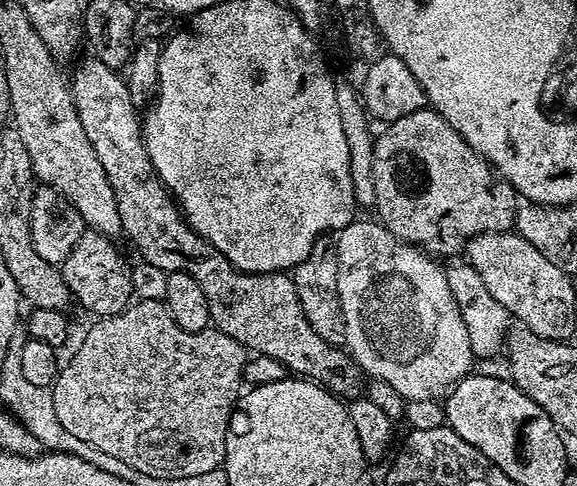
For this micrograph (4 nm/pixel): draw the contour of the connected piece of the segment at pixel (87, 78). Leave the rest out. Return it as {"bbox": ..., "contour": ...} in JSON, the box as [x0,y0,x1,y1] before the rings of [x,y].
{"bbox":[71,56,363,400],"contour":[[[85,56],[81,66],[74,68],[73,78],[71,74],[71,89],[79,124],[83,124],[83,132],[87,132],[87,140],[95,148],[99,164],[107,172],[107,184],[111,184],[111,192],[115,194],[121,234],[133,241],[134,248],[155,269],[193,278],[201,289],[200,297],[209,305],[210,323],[246,351],[274,358],[290,375],[316,382],[342,400],[356,399],[363,390],[361,367],[342,347],[319,340],[311,324],[307,324],[307,316],[303,316],[292,277],[285,272],[245,274],[237,270],[223,252],[200,238],[185,221],[172,193],[153,172],[143,137],[143,122],[124,77],[98,58]]]}

